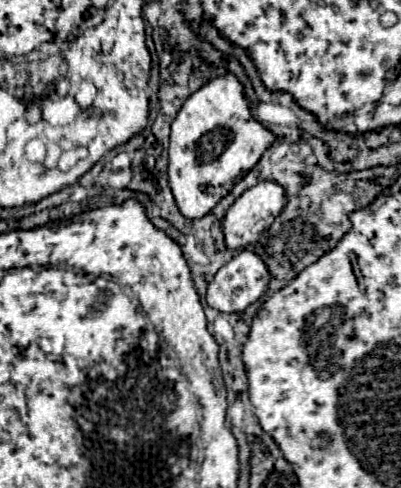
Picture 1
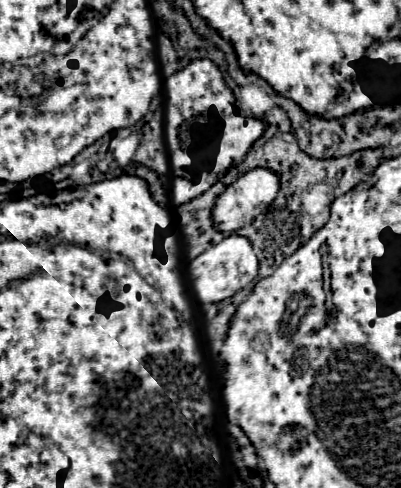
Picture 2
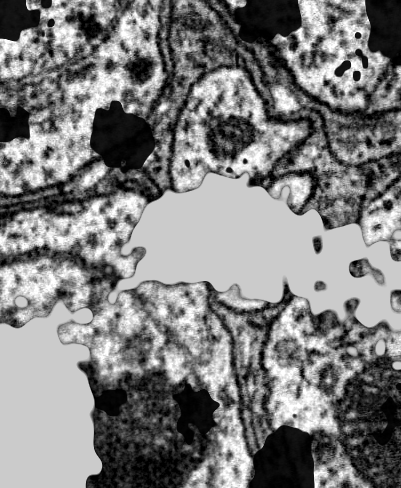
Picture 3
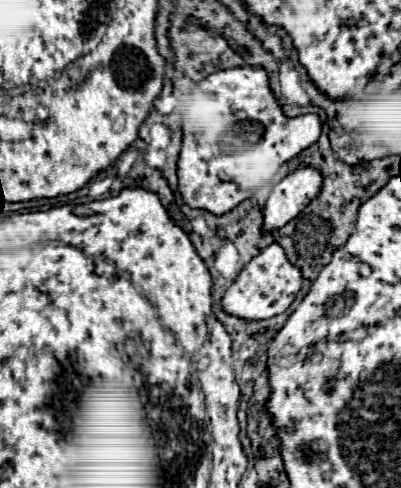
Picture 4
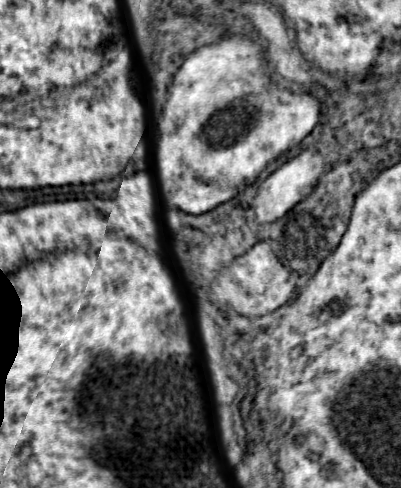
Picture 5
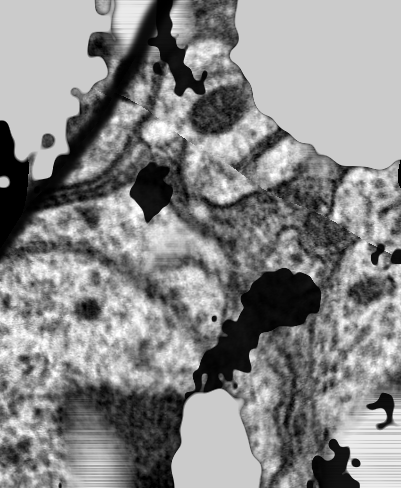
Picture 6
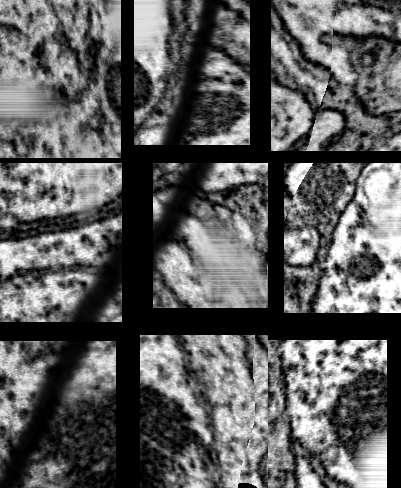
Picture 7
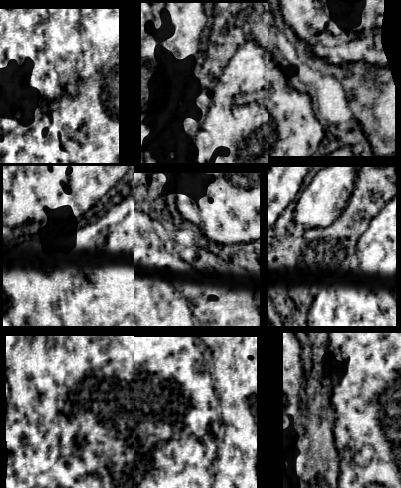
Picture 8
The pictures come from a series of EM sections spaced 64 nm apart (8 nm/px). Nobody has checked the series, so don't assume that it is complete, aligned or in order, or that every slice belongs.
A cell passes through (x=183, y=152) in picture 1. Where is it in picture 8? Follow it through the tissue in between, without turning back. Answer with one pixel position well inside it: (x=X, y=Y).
(x=261, y=147)

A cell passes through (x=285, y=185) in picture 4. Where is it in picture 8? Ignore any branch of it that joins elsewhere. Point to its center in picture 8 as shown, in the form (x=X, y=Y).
(x=328, y=193)

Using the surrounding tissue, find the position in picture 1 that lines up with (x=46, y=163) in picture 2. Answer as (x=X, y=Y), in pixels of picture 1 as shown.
(x=52, y=186)

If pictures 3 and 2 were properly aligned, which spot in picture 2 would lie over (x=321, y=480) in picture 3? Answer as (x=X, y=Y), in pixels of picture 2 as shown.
(x=295, y=470)

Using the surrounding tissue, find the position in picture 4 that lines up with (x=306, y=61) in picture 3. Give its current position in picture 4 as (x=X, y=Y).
(x=315, y=63)

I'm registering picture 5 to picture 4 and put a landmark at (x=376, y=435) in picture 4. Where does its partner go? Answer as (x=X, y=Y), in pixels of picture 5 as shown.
(x=368, y=411)

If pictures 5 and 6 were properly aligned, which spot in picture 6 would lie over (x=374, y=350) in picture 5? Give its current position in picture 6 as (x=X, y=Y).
(x=399, y=348)

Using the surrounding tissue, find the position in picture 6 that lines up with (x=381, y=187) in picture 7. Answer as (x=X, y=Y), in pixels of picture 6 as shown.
(x=356, y=207)

